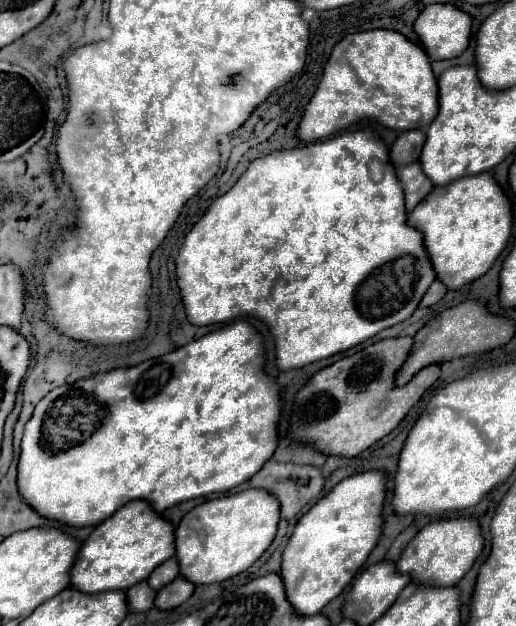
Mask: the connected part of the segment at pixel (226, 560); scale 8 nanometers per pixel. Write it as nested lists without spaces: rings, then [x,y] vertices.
[[[248,489],[196,505],[174,531],[180,577],[194,585],[226,581],[246,571],[272,543],[280,521],[280,505],[264,489]]]

